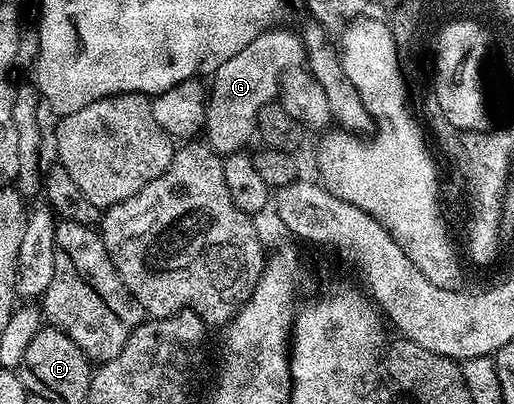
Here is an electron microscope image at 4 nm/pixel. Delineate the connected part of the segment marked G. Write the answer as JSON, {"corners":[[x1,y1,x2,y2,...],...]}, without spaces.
{"corners":[[280,25,254,37,246,49,234,53,230,61,222,61,222,65,218,65,218,69,212,72,206,142,217,155,227,157,235,151,244,151,247,143,254,139,261,109,280,94,281,77,289,67,298,67,305,62,303,50,292,51,292,47,299,48,301,43,301,36,297,32,295,35]]}

